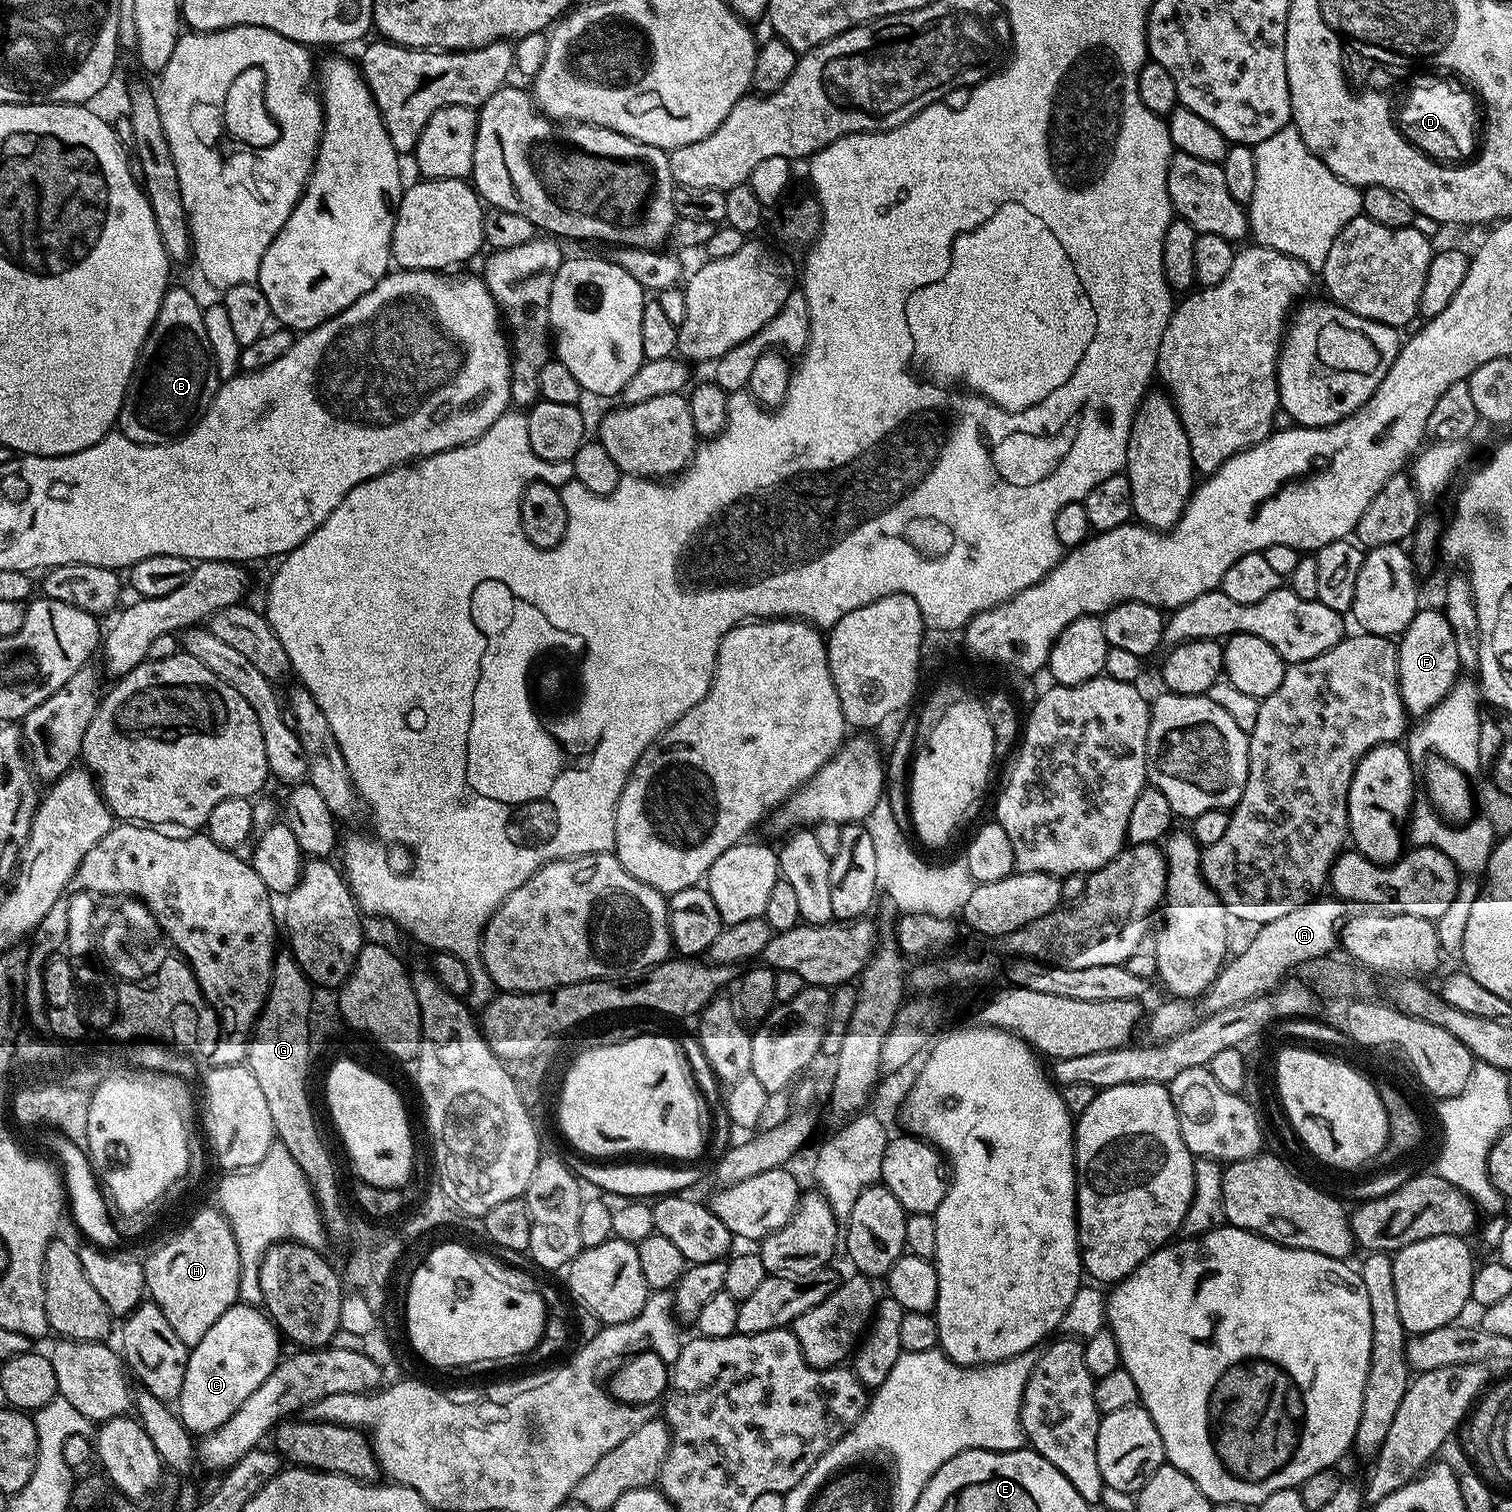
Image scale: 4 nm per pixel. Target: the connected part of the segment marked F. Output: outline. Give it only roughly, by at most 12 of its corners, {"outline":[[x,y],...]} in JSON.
{"outline":[[1421,607],[1399,637],[1398,690],[1427,716],[1461,675],[1454,630]]}

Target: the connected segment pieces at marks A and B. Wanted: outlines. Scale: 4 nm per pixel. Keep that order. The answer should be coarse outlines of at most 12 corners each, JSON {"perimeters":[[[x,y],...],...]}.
{"perimeters":[[[1313,898],[1225,963],[1209,1009],[1264,996],[1291,968],[1335,953],[1339,898]],[[165,292],[118,430],[192,431],[220,389],[204,309]]]}

